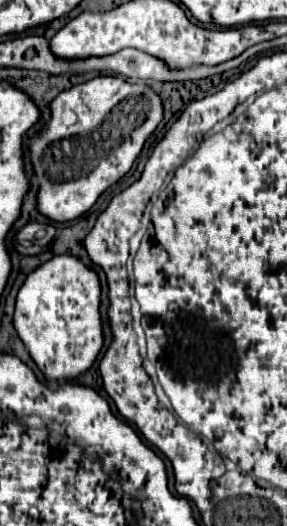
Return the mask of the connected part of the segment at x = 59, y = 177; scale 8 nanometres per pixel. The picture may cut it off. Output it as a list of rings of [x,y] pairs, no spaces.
[[[100,75],[86,83],[80,83],[68,91],[62,91],[52,103],[52,117],[46,131],[40,131],[30,141],[32,151],[32,187],[38,187],[38,211],[54,221],[70,221],[86,213],[96,199],[120,177],[124,177],[136,157],[140,155],[146,139],[158,127],[164,117],[162,97],[144,83],[132,83],[120,75]]]

